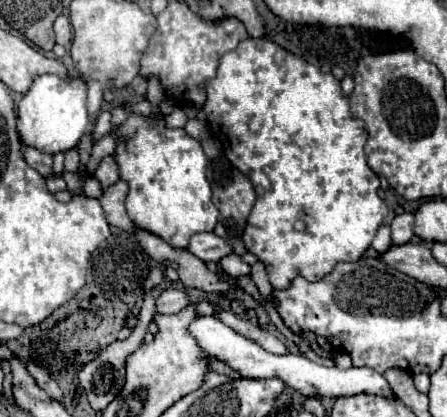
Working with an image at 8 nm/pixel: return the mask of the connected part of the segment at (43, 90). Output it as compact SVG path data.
M55 74L39 76L17 106L17 112L19 112L17 130L23 144L39 148L41 152L47 152L47 154L57 154L57 152L75 148L89 124L85 102L87 102L85 78L81 76L59 78Z

